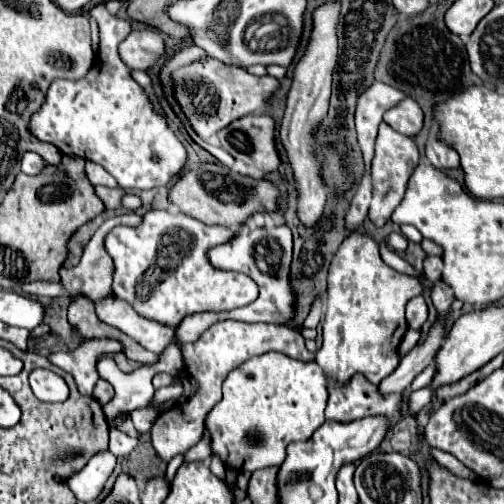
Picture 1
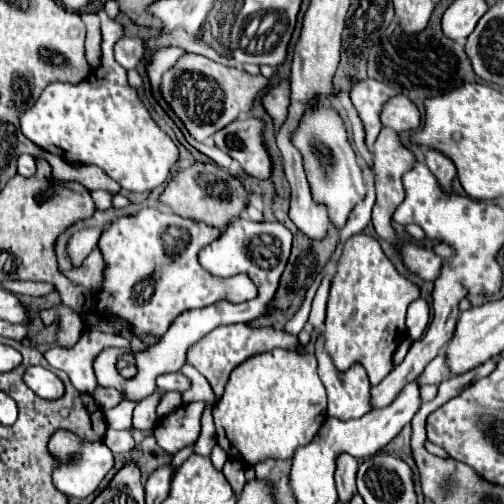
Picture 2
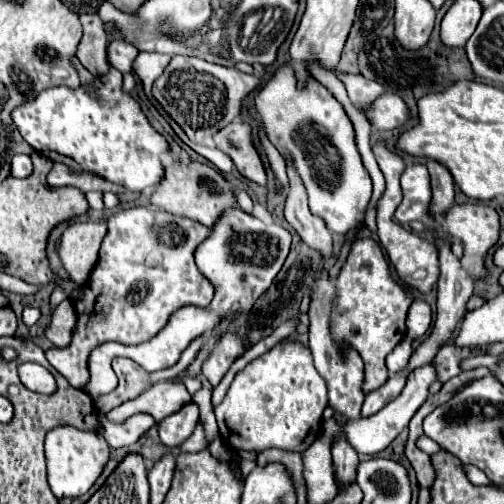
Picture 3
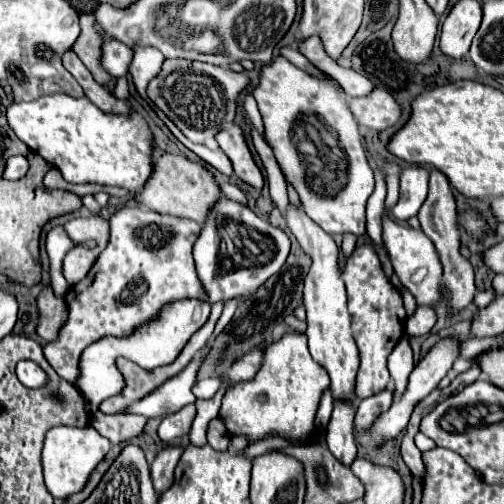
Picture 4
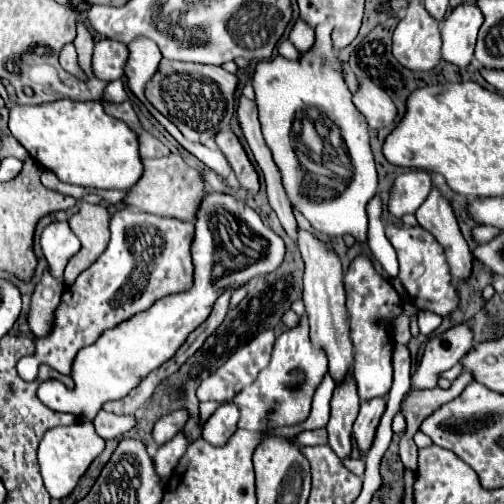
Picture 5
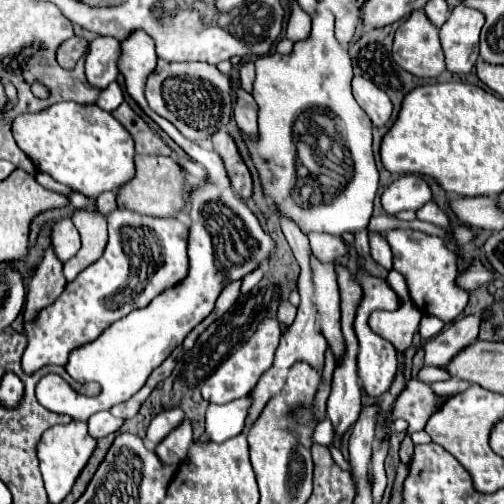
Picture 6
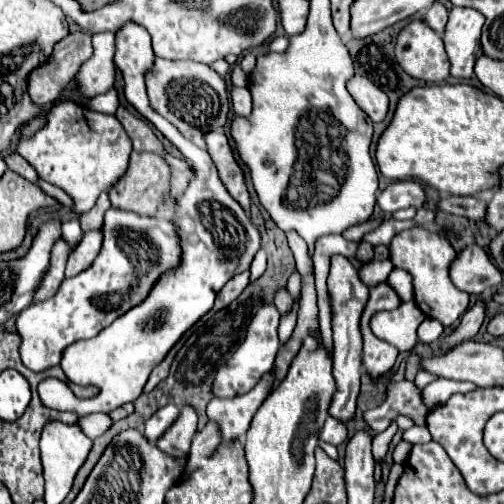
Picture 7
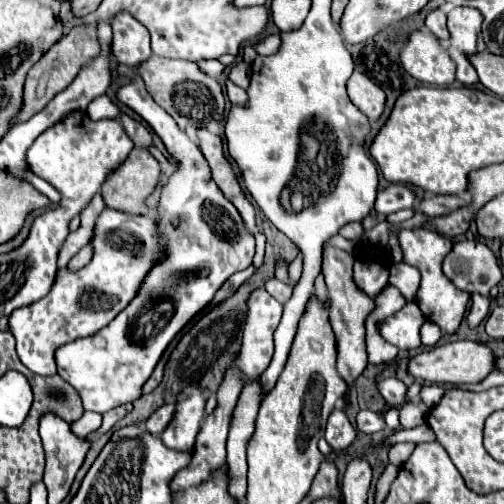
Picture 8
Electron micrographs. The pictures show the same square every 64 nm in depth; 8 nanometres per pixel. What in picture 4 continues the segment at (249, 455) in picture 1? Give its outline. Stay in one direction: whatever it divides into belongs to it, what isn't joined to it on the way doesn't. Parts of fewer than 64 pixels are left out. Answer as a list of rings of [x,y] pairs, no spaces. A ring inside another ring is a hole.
[[[290,332],[268,346],[264,364],[254,380],[238,384],[226,392],[222,398],[220,416],[224,418],[230,436],[246,434],[250,440],[258,440],[270,432],[276,432],[282,438],[306,438],[314,432],[312,424],[318,400],[328,384],[328,372],[312,360],[306,336],[300,332]]]

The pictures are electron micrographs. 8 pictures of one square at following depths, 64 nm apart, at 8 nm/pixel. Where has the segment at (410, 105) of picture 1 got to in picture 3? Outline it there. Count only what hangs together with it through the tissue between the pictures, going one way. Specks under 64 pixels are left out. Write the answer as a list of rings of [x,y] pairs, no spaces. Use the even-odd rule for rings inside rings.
[[[390,92],[378,96],[372,104],[368,104],[368,108],[360,112],[366,116],[374,130],[394,130],[408,120],[408,108],[404,100]]]

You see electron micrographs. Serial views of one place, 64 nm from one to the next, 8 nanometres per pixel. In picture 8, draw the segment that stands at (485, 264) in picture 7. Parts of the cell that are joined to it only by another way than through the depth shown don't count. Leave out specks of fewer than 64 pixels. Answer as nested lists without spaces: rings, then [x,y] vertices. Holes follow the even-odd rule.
[[[462,240],[452,246],[444,258],[446,278],[466,292],[488,296],[490,288],[502,280],[502,268],[496,254],[480,240]]]

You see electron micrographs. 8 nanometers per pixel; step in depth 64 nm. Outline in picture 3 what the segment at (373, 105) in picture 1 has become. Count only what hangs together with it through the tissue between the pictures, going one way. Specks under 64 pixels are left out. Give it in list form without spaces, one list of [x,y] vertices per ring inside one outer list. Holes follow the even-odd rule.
[[[336,68],[332,72],[338,76],[338,80],[342,80],[342,84],[348,90],[348,96],[350,96],[352,104],[358,106],[358,108],[368,106],[372,100],[376,100],[384,92],[384,88],[378,82],[368,80],[360,74],[346,74],[346,72],[340,72]]]

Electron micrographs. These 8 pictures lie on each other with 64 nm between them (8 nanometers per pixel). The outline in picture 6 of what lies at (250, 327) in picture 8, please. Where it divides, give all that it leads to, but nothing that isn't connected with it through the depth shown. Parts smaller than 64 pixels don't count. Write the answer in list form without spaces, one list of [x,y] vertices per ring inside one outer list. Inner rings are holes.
[[[270,316],[270,318],[260,320],[260,328],[256,328],[256,332],[252,334],[252,338],[250,338],[238,352],[234,352],[234,354],[204,382],[204,388],[202,388],[204,400],[214,402],[214,404],[226,404],[226,402],[230,402],[230,400],[236,400],[236,398],[242,398],[242,396],[250,394],[252,388],[256,386],[256,382],[260,380],[260,376],[272,366],[274,352],[276,352],[276,348],[278,348],[280,336],[282,336],[282,330],[280,330],[280,322],[278,322],[276,316]]]

